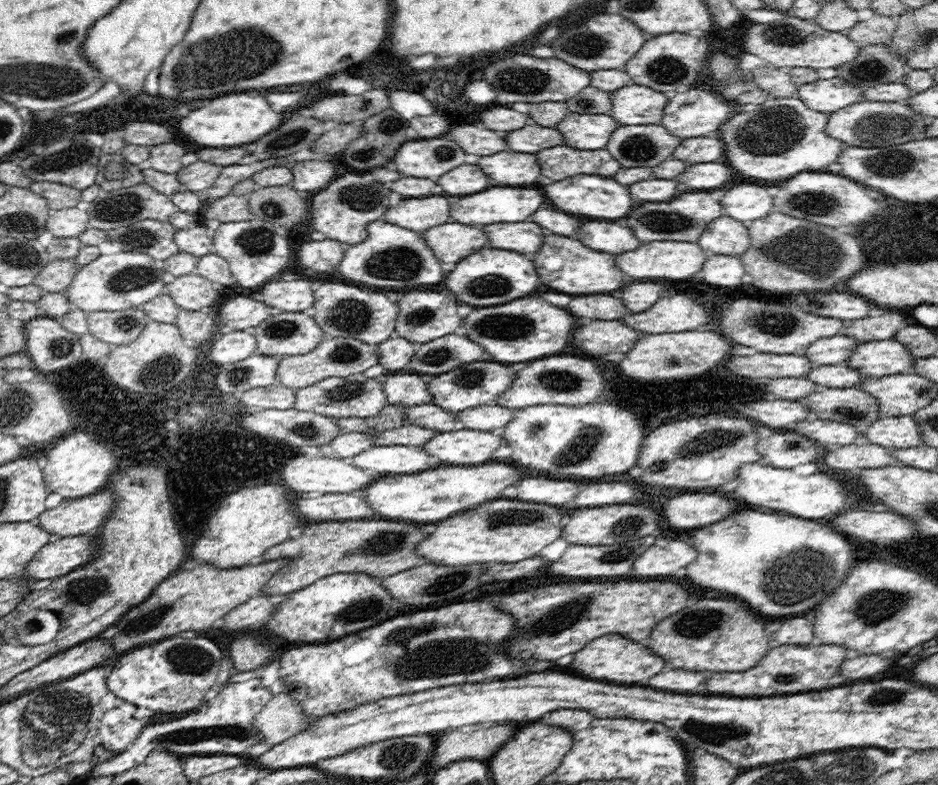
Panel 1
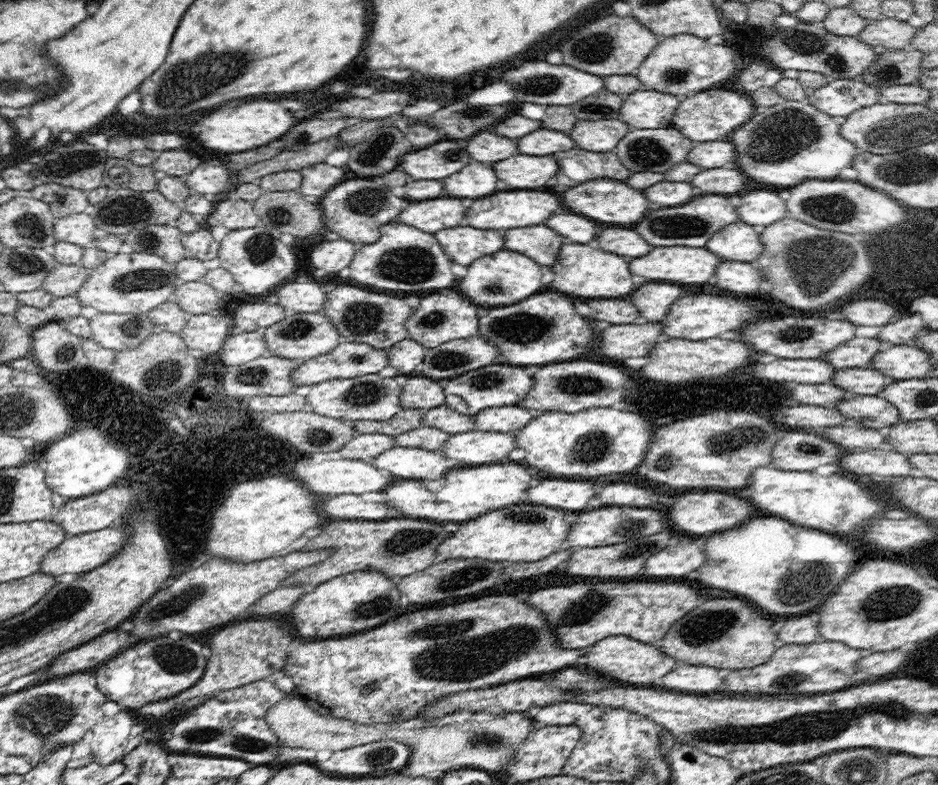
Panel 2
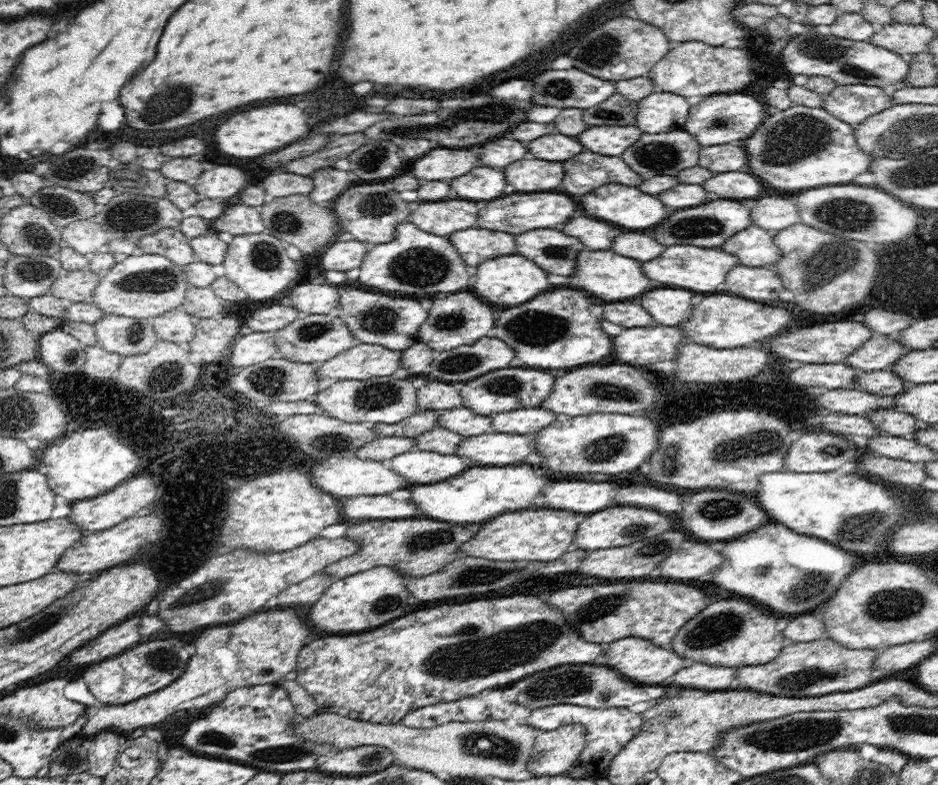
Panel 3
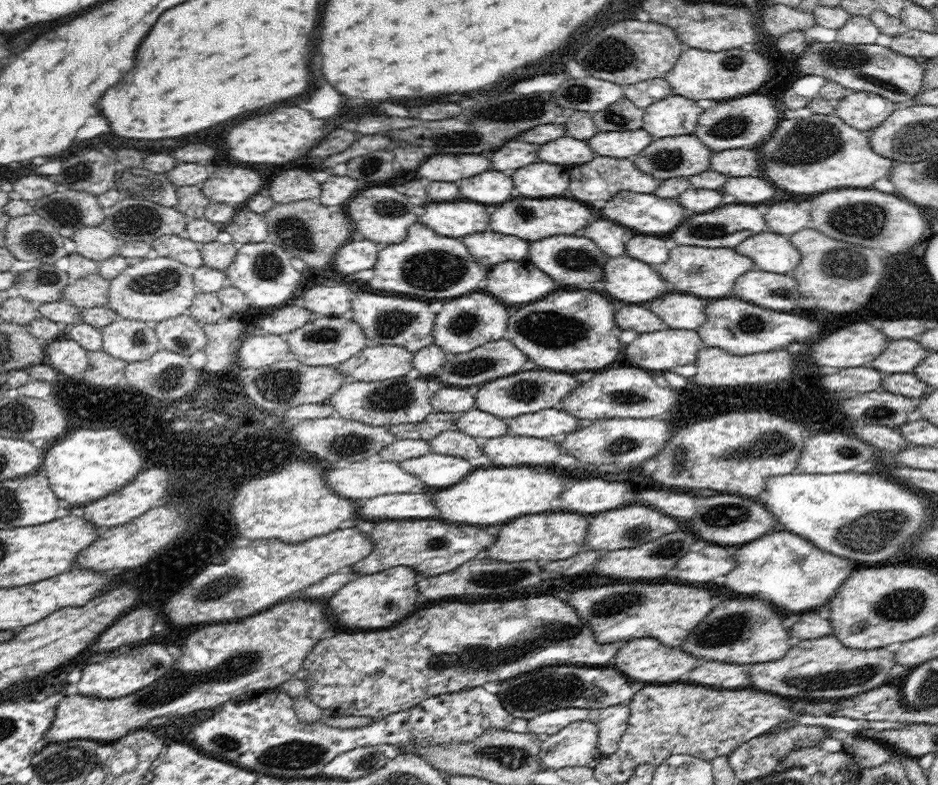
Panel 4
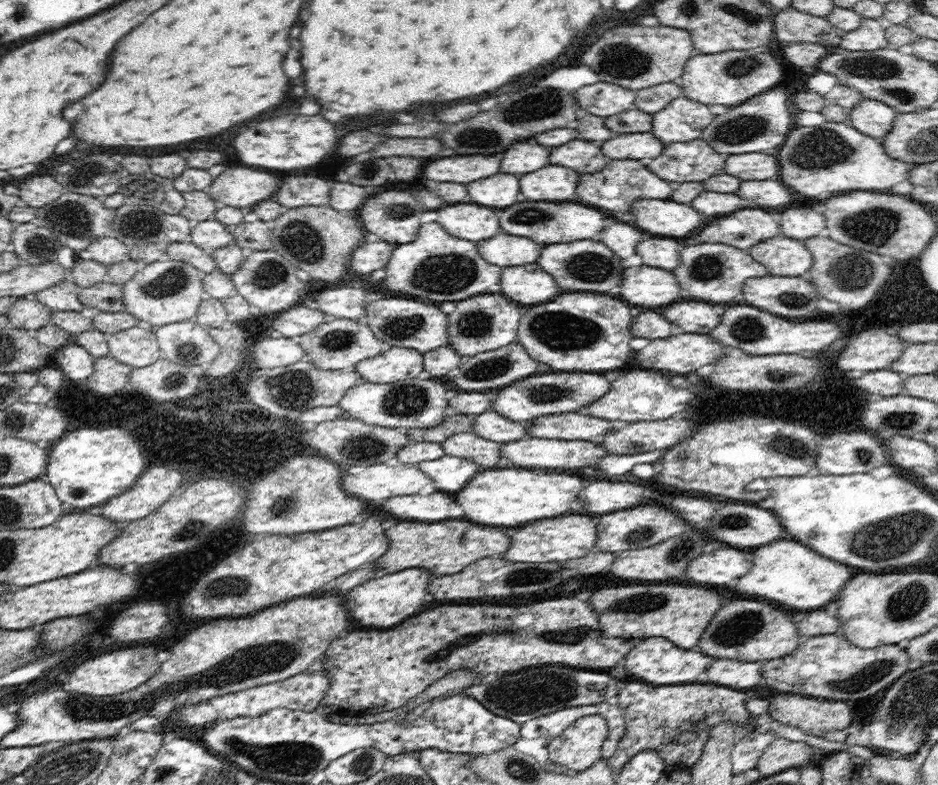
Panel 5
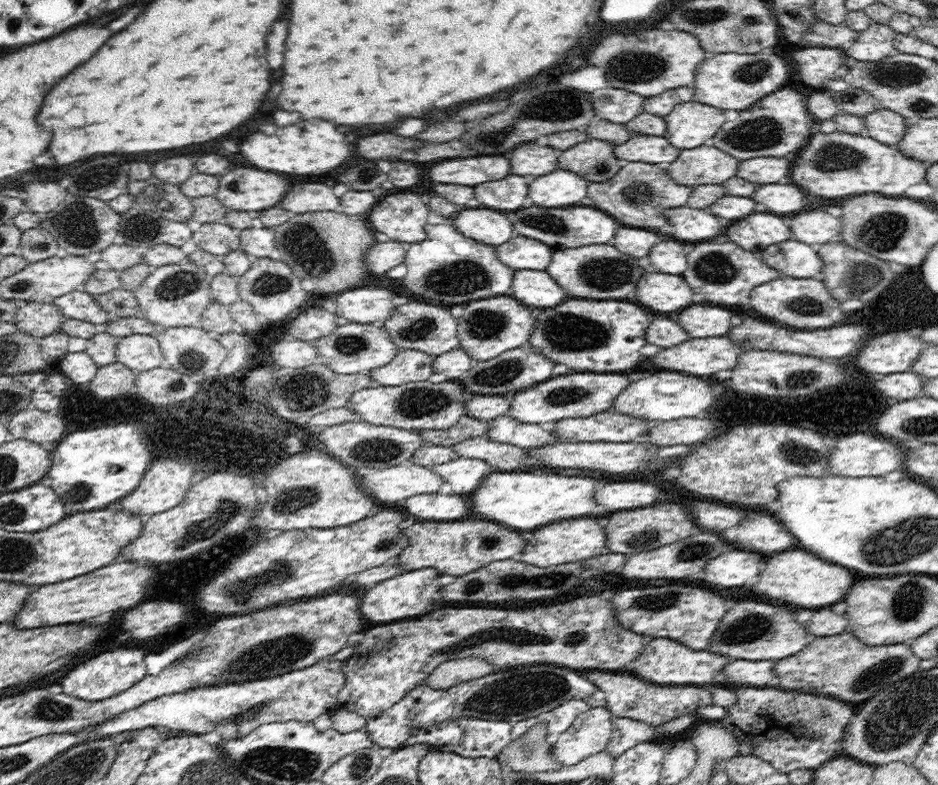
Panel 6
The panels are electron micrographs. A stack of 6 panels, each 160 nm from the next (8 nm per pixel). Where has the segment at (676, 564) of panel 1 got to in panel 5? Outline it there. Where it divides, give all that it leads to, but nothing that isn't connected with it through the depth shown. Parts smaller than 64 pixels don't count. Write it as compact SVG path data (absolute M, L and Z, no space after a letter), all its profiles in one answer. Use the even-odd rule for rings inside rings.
M710 548L702 556L694 558L686 570L686 576L700 584L726 584L738 580L753 565L751 552L742 552L736 548Z

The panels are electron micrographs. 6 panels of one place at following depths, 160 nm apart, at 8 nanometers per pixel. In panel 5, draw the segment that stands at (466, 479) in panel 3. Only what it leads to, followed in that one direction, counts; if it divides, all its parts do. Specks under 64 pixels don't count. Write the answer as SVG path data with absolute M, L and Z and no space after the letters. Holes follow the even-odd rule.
M512 466L480 470L464 490L453 496L464 509L465 520L490 526L522 526L572 513L574 504L581 504L579 492L585 484L586 480L570 474L540 474L535 469Z

